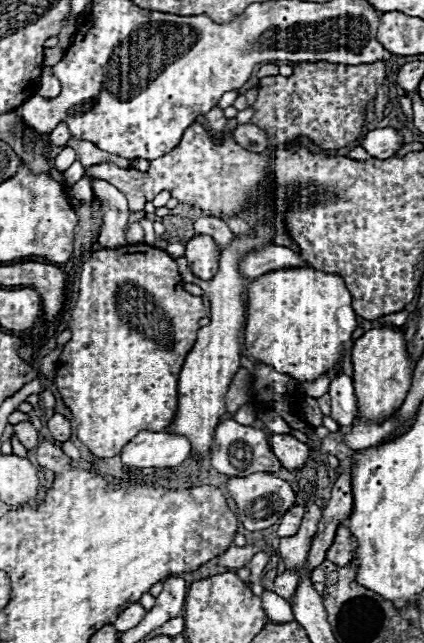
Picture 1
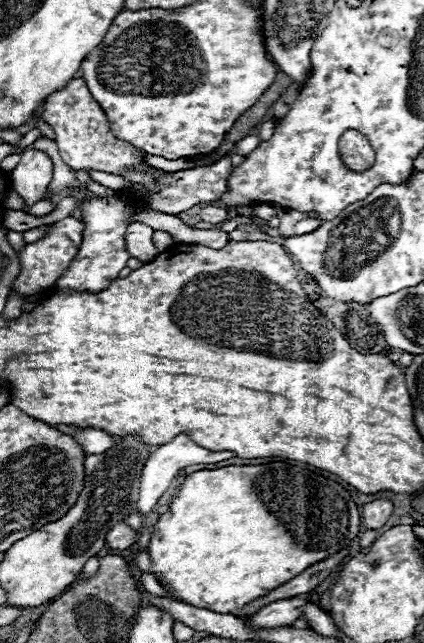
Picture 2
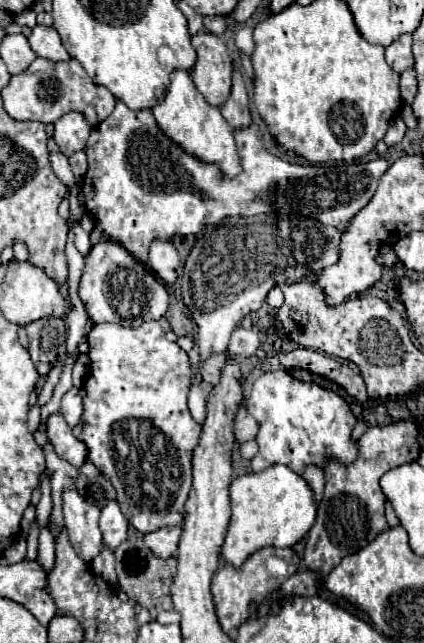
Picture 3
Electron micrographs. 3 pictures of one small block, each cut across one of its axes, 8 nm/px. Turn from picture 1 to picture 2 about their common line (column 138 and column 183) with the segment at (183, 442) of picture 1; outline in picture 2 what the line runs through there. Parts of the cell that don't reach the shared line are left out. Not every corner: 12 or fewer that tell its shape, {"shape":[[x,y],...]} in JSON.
{"shape":[[188,434],[158,446],[140,476],[138,512],[148,514],[170,480],[192,464],[236,456],[212,452]]}

